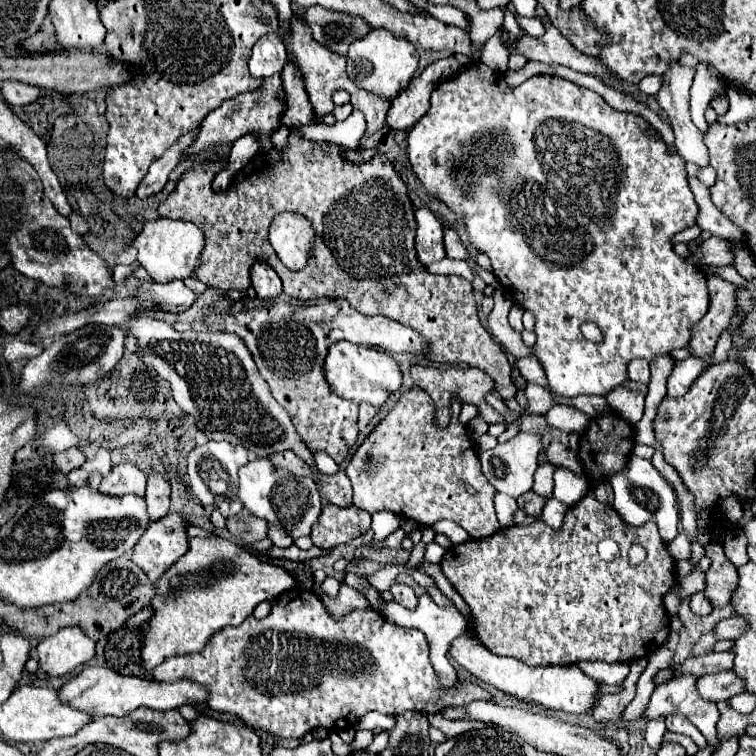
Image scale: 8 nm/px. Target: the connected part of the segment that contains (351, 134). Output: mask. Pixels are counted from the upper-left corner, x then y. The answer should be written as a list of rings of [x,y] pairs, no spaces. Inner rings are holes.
[[[352,111],[344,121],[338,121],[334,125],[294,125],[292,131],[298,133],[300,137],[308,141],[326,141],[326,143],[336,143],[348,149],[356,149],[360,137],[364,135],[366,121],[360,111]]]

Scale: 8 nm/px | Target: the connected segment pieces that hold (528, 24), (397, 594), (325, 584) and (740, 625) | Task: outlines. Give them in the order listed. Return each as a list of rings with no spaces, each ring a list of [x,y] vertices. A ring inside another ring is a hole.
[[[516,17],[518,19],[518,25],[520,25],[520,29],[524,31],[524,33],[528,33],[530,37],[540,37],[540,35],[544,35],[544,25],[542,25],[542,21],[540,19],[536,19],[536,17]]]
[[[394,583],[394,585],[390,587],[390,593],[394,595],[394,601],[400,603],[400,605],[404,605],[406,609],[414,609],[416,603],[418,603],[418,599],[416,599],[416,595],[414,595],[414,589],[412,589],[410,585]]]
[[[328,577],[326,581],[322,581],[320,587],[318,587],[318,593],[324,593],[328,597],[336,597],[338,595],[338,579]]]
[[[730,617],[730,619],[724,619],[720,621],[716,627],[714,627],[714,635],[718,641],[722,639],[730,639],[734,641],[736,637],[740,637],[740,633],[746,631],[746,623],[740,619],[740,617]]]

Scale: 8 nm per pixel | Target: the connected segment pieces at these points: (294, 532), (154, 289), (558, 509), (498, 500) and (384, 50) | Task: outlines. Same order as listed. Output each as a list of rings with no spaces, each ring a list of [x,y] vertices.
[[[256,459],[240,467],[240,489],[238,499],[242,501],[244,509],[268,523],[282,525],[286,533],[296,541],[300,537],[310,535],[312,525],[318,521],[322,513],[322,499],[316,483],[310,477],[296,477],[284,469],[276,469],[268,459]]]
[[[138,279],[136,297],[140,297],[144,305],[160,305],[160,313],[182,313],[196,299],[196,295],[182,281],[156,283],[150,279]]]
[[[550,499],[550,501],[546,501],[546,505],[544,505],[544,509],[542,509],[542,515],[540,515],[538,519],[544,521],[544,523],[546,523],[548,527],[552,527],[552,529],[560,529],[566,509],[568,509],[568,507],[566,507],[564,503],[560,503],[558,499]]]
[[[496,493],[496,495],[494,495],[494,507],[496,507],[496,513],[498,513],[500,525],[502,525],[502,527],[512,525],[512,515],[514,515],[514,511],[516,511],[516,507],[518,507],[516,501],[514,501],[512,497],[508,497],[508,495]]]
[[[372,29],[366,37],[352,43],[348,59],[346,59],[346,71],[348,77],[362,89],[368,89],[370,93],[376,93],[382,99],[394,99],[398,97],[406,85],[412,81],[414,73],[418,69],[418,53],[416,47],[410,45],[404,39],[394,37],[386,29]]]

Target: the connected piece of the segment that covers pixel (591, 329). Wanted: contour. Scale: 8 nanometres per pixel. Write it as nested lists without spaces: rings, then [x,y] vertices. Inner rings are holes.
[[[586,322],[581,325],[581,331],[584,337],[589,341],[596,341],[600,343],[602,341],[602,331],[598,329],[598,325],[592,322]]]

